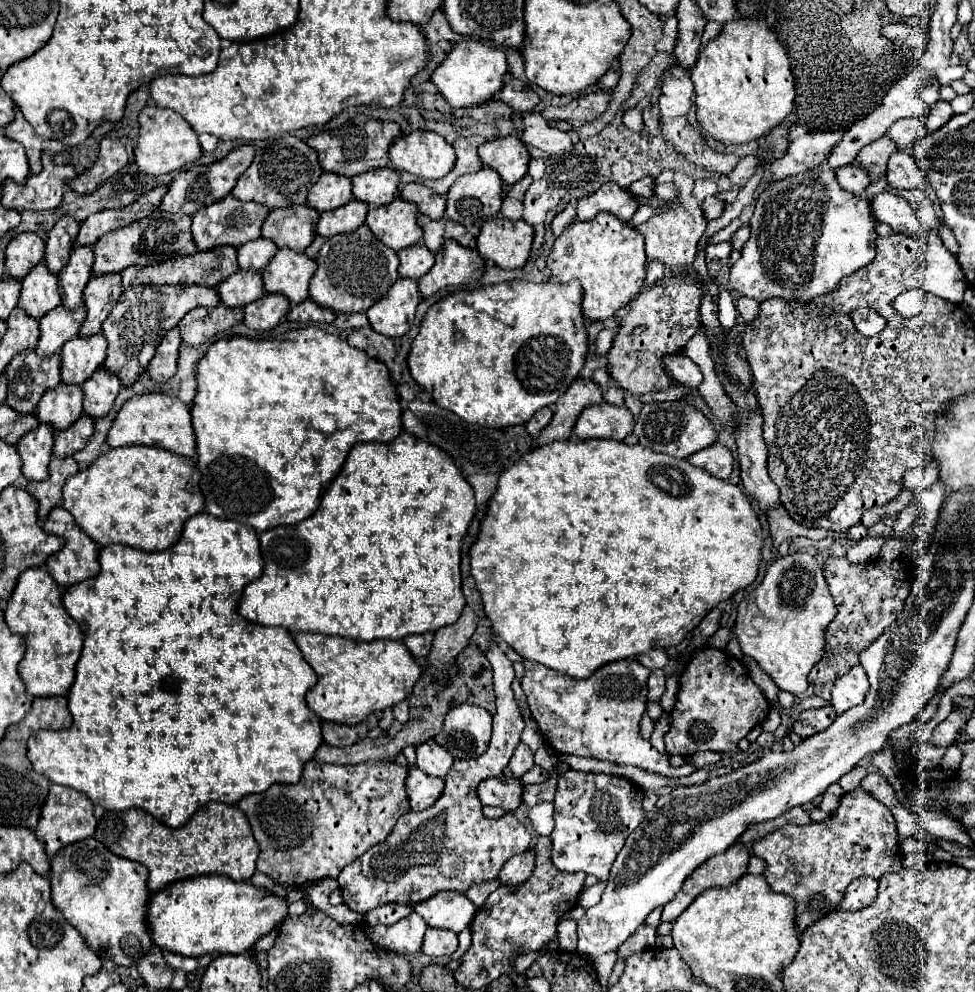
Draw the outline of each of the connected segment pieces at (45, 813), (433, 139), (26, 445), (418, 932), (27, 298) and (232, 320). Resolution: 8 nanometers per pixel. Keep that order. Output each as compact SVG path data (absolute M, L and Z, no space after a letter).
M51 784L49 798L41 810L41 818L35 828L35 836L45 846L47 856L53 858L57 854L57 850L65 848L67 844L75 844L85 838L91 838L95 832L95 826L97 826L97 820L93 816L93 802L85 794L81 794L73 788L67 788L67 786Z
M415 130L407 136L399 136L391 150L389 160L395 170L409 172L421 178L443 178L455 164L453 146L435 132Z
M39 424L31 434L25 434L17 442L17 454L23 462L23 476L27 480L45 480L49 478L47 466L51 460L51 448L53 448L53 428Z
M411 912L407 918L399 920L393 926L371 928L371 940L399 954L415 954L423 944L425 930L427 924L423 922L423 918L417 912Z
M39 262L25 278L19 296L19 306L35 320L61 304L57 274L51 274L45 262Z
M219 304L213 310L197 308L185 314L185 318L179 322L179 332L187 346L199 346L211 340L213 334L227 330L239 322L243 322L243 308L227 310L223 304Z

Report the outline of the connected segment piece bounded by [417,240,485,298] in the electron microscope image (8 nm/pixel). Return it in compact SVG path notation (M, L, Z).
M447 240L435 254L433 268L419 278L419 292L423 298L433 296L445 286L461 286L479 282L485 272L485 260L477 250L463 248L455 240Z

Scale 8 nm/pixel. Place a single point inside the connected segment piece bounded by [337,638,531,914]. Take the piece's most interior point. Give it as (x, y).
(451, 846)

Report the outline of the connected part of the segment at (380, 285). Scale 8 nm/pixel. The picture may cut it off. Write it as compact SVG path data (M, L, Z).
M363 224L355 232L331 236L319 250L317 256L317 272L309 282L309 296L323 308L333 312L367 312L379 298L387 294L387 290L399 278L397 274L399 258L395 250L387 248L375 234Z

